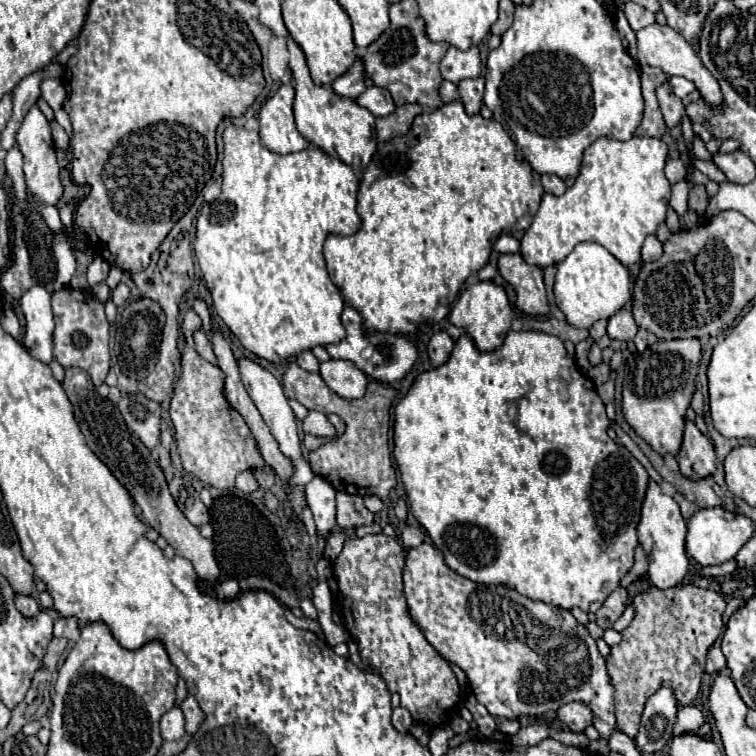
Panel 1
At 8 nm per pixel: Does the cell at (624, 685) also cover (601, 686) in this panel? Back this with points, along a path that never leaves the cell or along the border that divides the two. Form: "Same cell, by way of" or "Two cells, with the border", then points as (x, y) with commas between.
Two cells, with the border (606, 659), (607, 674), (609, 674), (611, 684), (614, 688), (614, 705), (617, 719), (616, 731)

